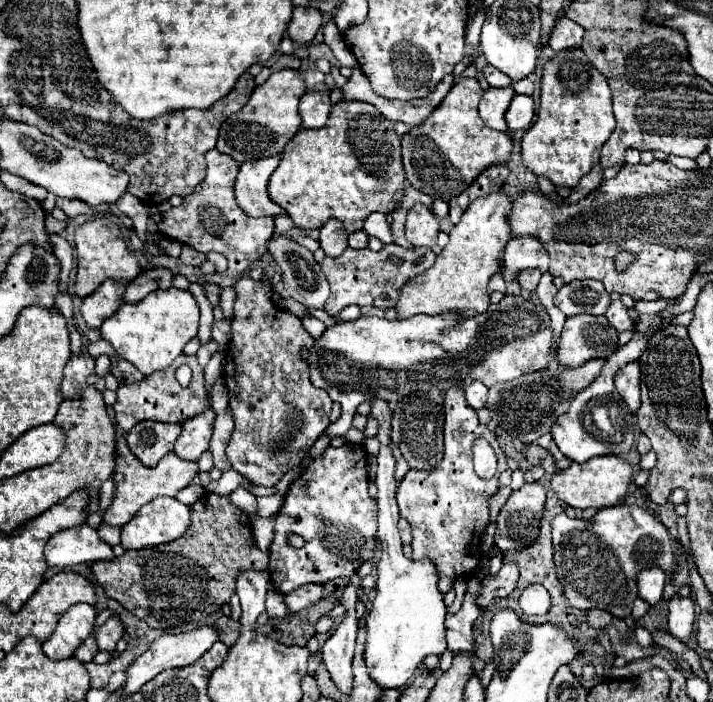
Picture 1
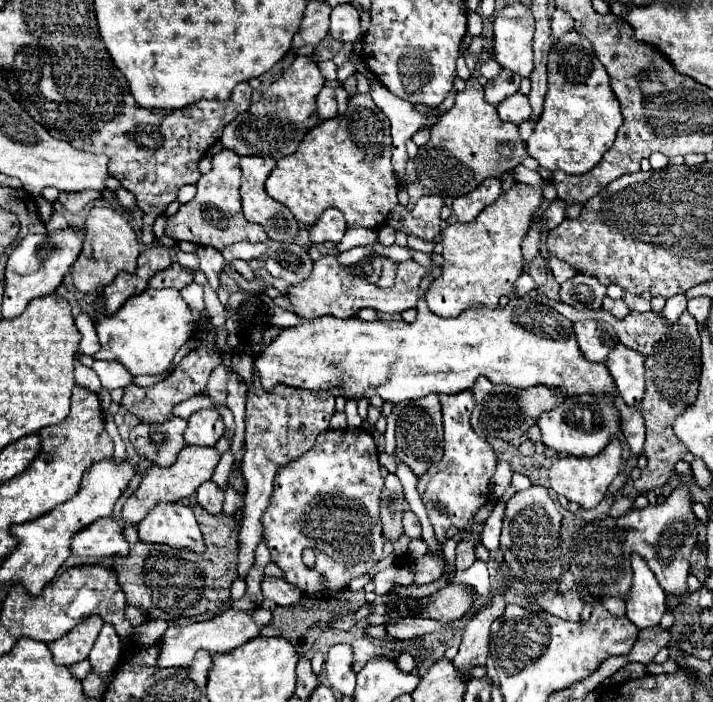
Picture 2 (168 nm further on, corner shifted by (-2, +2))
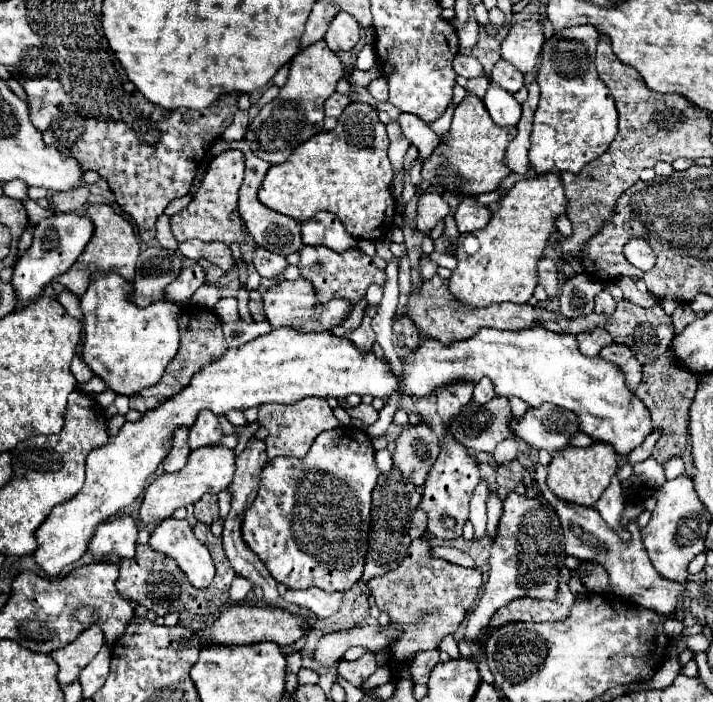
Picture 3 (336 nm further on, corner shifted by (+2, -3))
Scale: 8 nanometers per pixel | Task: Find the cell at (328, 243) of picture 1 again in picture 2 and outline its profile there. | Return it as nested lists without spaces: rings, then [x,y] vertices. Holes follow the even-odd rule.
[[[327,209],[319,221],[315,221],[315,225],[309,227],[309,239],[313,243],[341,243],[343,235],[347,231],[347,223],[343,219],[343,213],[339,213],[339,209]]]

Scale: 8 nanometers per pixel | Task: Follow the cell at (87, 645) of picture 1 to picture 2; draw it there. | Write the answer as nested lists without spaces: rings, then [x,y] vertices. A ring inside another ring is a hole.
[[[85,659],[85,661],[79,661],[79,663],[71,665],[69,669],[71,669],[71,675],[75,675],[75,679],[83,681],[83,679],[89,675],[89,671],[91,671],[91,665],[89,665],[89,661]]]

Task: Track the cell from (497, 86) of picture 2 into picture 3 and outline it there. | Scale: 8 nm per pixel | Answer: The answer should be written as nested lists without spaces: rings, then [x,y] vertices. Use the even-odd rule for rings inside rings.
[[[499,60],[489,76],[489,80],[501,88],[505,88],[509,94],[515,94],[521,86],[523,86],[523,74],[519,74],[519,70],[515,70],[509,62]]]

